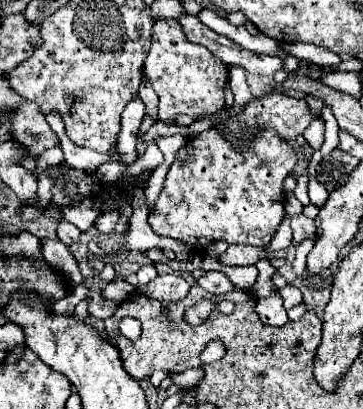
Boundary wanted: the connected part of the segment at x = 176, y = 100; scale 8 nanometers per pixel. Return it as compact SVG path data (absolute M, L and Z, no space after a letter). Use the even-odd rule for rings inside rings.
M158 19L152 27L152 49L144 63L144 73L152 81L152 87L160 99L158 119L172 123L176 115L184 113L194 119L216 113L224 105L226 65L216 59L206 47L190 43L176 19Z

